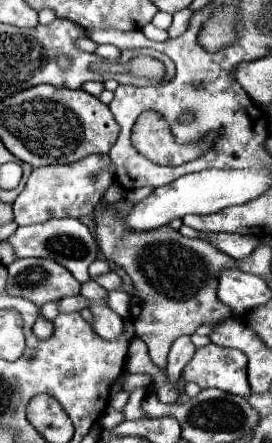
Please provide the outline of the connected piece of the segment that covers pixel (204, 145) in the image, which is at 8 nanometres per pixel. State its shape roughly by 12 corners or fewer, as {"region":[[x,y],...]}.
{"region":[[141,113],[133,146],[157,165],[183,165],[211,147],[175,141],[165,117]]}

